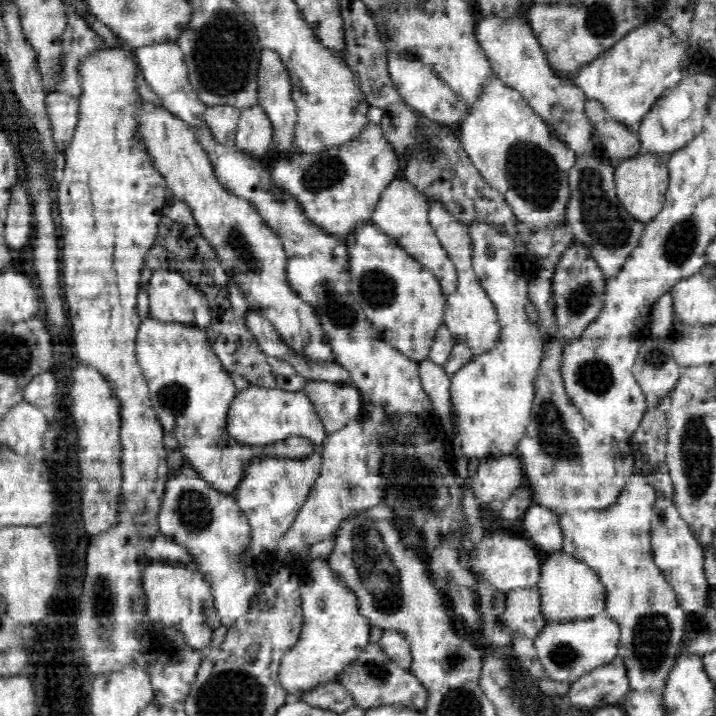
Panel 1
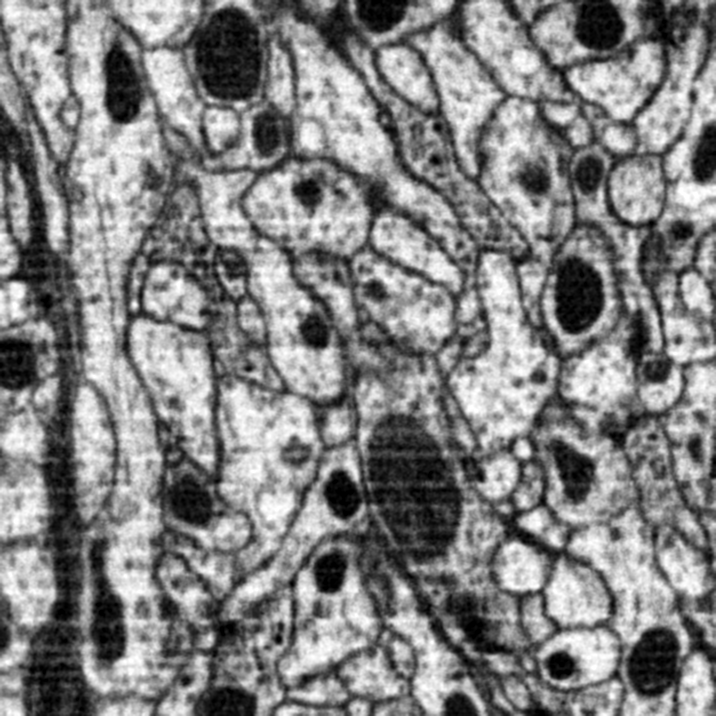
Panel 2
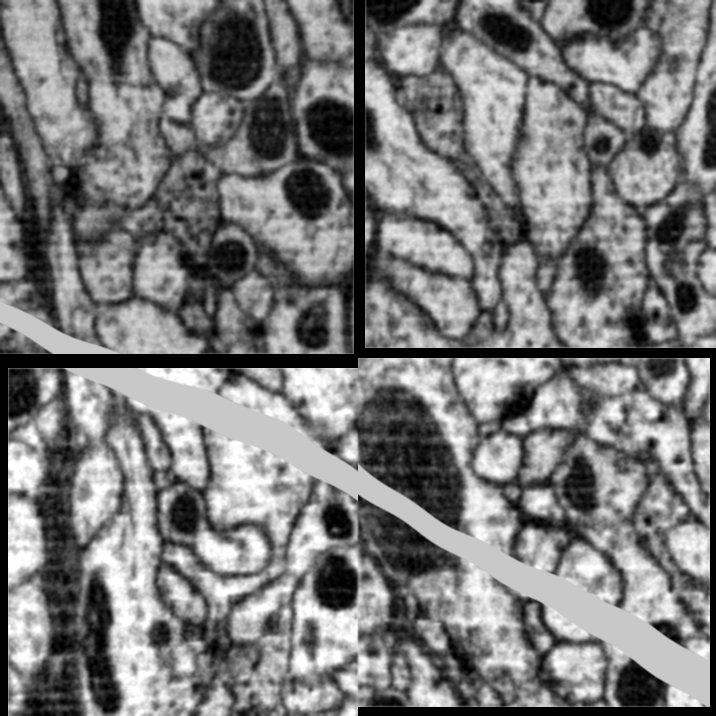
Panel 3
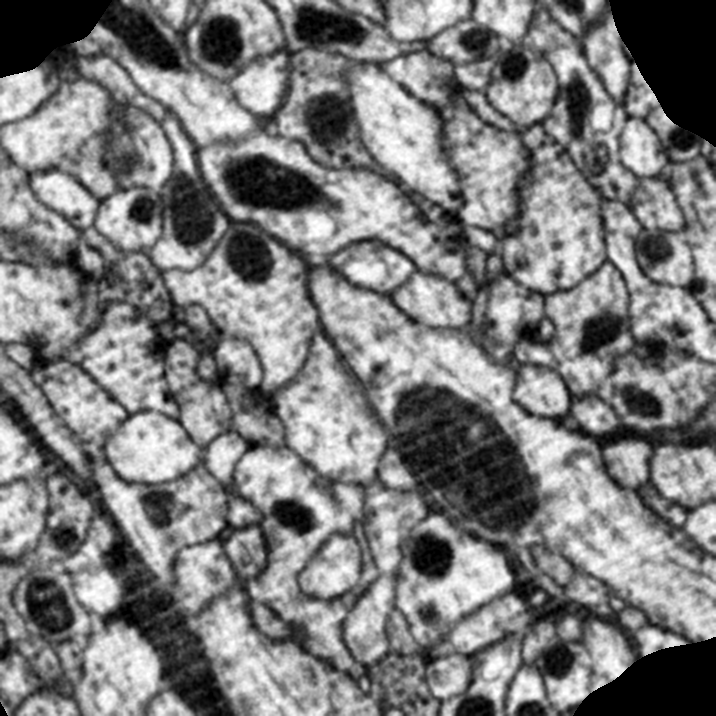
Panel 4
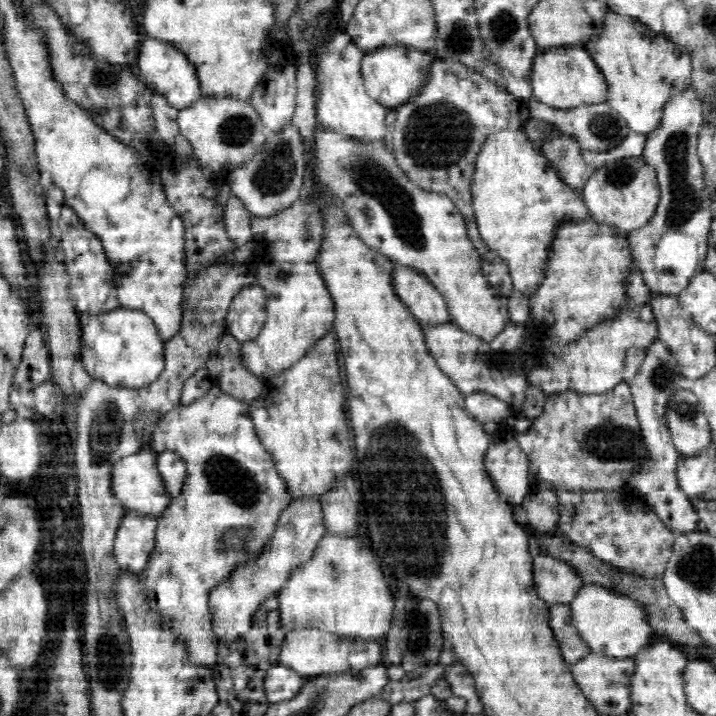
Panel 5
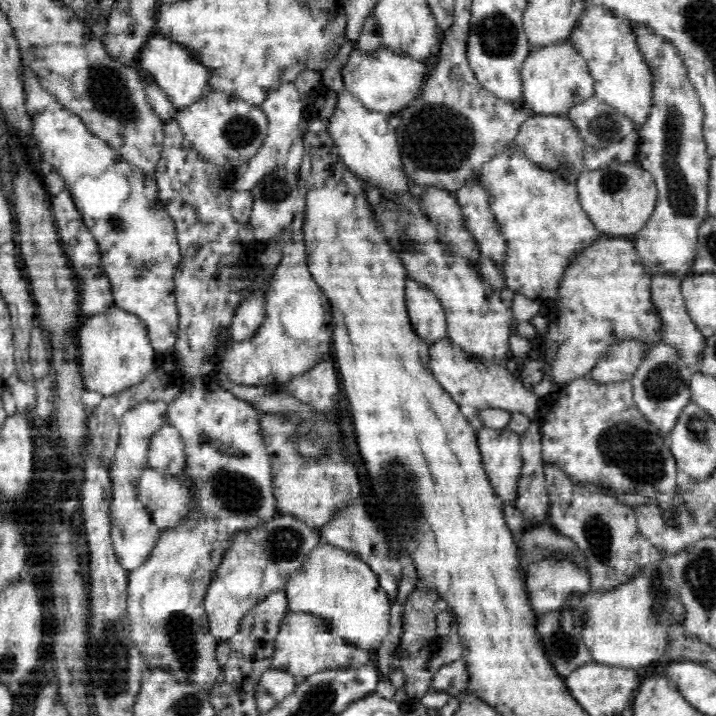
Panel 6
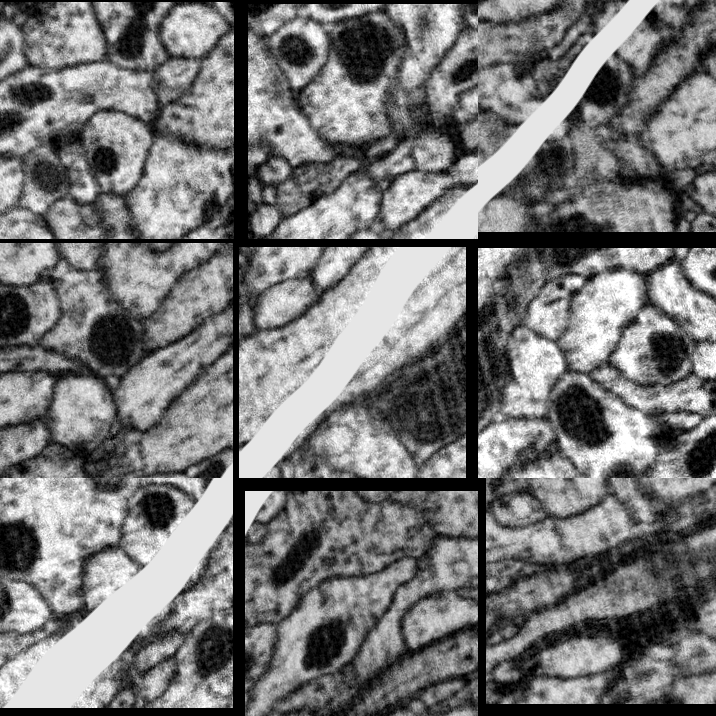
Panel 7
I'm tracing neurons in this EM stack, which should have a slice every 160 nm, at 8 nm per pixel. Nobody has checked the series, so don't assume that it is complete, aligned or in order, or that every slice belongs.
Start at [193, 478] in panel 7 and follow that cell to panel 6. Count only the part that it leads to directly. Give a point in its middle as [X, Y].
[282, 106]

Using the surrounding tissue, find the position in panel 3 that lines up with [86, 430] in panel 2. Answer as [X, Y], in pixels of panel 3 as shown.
[86, 454]

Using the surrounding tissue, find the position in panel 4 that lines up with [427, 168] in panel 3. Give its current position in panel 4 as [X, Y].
[332, 182]

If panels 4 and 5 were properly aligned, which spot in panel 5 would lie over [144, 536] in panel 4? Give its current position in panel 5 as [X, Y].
[87, 419]

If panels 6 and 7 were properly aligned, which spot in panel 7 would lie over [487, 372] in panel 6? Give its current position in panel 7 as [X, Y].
[330, 222]

